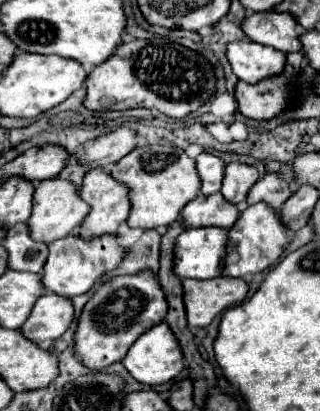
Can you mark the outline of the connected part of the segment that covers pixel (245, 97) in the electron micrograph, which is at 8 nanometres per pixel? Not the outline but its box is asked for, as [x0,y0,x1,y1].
[236,53,304,121]

